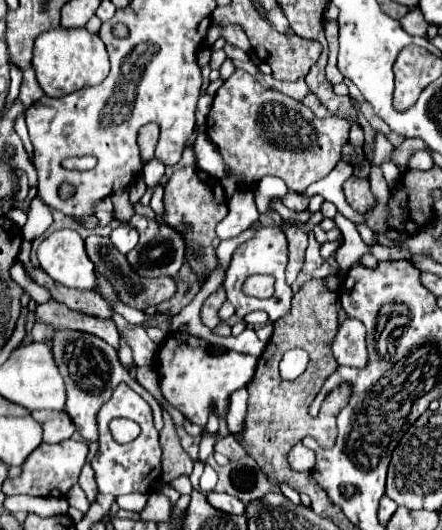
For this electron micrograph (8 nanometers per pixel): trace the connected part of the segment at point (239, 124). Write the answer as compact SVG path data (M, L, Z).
M236 70L216 92L214 104L210 108L208 120L206 120L206 134L208 138L218 146L224 162L230 166L232 176L222 180L222 186L226 190L226 196L230 198L232 192L240 186L248 186L258 182L264 174L278 176L286 182L288 190L292 192L304 192L312 182L322 180L332 172L332 168L342 158L342 148L348 144L348 132L350 124L338 116L330 116L324 120L318 120L312 116L312 112L298 100L278 92L278 90L266 90L262 84L252 78L244 70Z

